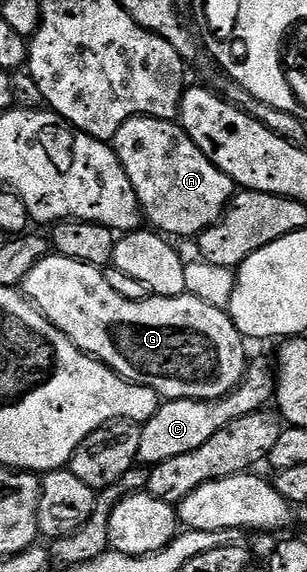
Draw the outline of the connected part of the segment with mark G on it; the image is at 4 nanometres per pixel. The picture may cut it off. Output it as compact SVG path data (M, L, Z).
M54 252L48 253L47 257L40 260L37 264L33 264L33 268L29 272L29 276L25 276L25 280L21 283L22 293L29 301L34 304L41 313L54 324L54 326L65 336L69 336L69 340L84 354L88 354L91 358L96 358L98 362L104 362L113 372L117 372L128 383L137 386L148 386L159 393L160 399L170 400L173 398L206 398L214 400L225 396L231 390L234 390L240 382L243 381L247 372L247 363L249 361L249 353L243 345L245 339L239 333L239 329L233 324L230 313L221 307L213 307L207 304L205 300L201 300L191 294L182 294L176 298L156 298L154 296L143 296L140 302L134 302L131 298L126 298L123 294L118 294L111 287L109 279L103 275L104 271L98 266L90 266L84 262L78 262L72 258L63 258L60 254Z

